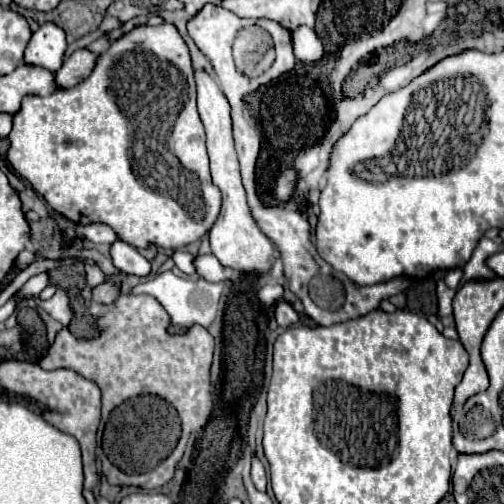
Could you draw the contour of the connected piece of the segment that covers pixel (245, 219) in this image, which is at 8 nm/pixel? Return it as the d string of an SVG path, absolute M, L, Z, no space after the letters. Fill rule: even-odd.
M195 71L195 81L197 81L197 107L199 107L199 115L201 115L201 121L207 131L207 153L209 153L209 161L211 161L211 177L213 177L213 185L217 185L223 195L221 213L209 231L211 253L225 267L231 267L237 271L247 271L247 273L257 271L259 275L265 275L273 265L273 245L263 235L263 231L257 227L255 219L251 215L247 197L245 197L245 189L241 185L239 161L237 161L235 147L233 147L227 99L223 97L217 81L213 77L209 77L205 71Z

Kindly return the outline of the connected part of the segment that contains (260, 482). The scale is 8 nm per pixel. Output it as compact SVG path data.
M253 455L253 459L251 459L251 479L253 479L253 485L255 485L259 491L265 491L267 475L265 475L265 467L263 467L263 463L259 461L257 455Z

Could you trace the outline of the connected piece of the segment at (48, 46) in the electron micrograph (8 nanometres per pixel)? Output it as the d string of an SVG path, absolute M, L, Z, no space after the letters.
M43 23L33 35L25 49L25 61L31 65L57 71L63 63L63 53L67 49L65 33L53 23Z

